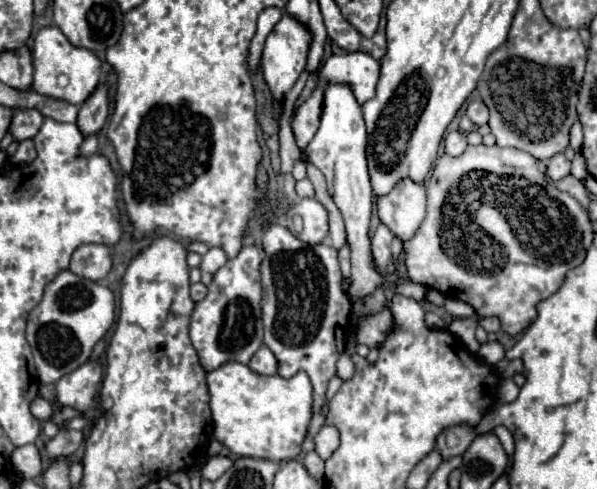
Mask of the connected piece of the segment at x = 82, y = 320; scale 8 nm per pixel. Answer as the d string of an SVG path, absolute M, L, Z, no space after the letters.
M70 270L60 272L44 290L42 302L28 314L26 340L32 348L38 378L42 384L54 384L88 362L96 342L114 324L114 296L98 282L82 280Z

